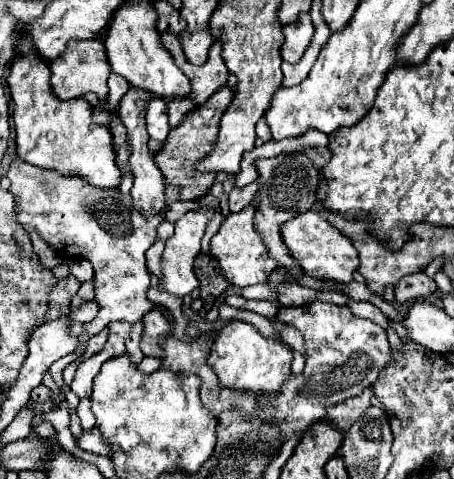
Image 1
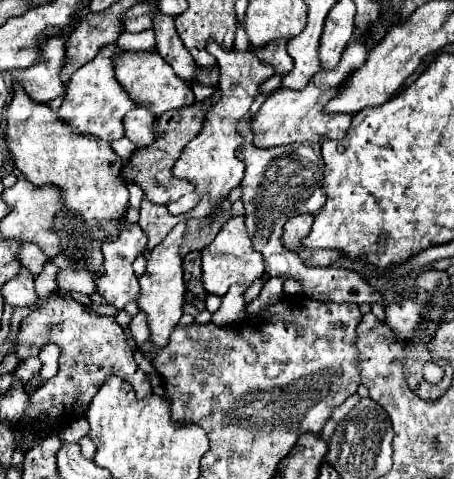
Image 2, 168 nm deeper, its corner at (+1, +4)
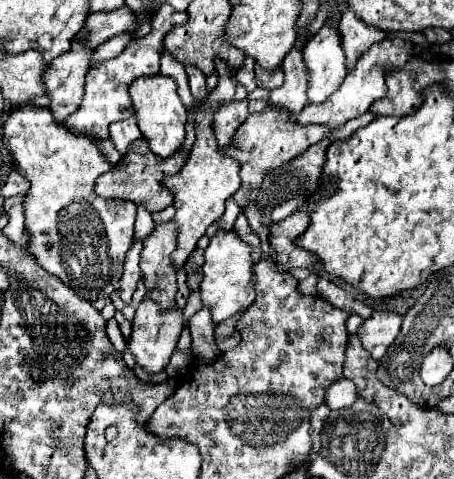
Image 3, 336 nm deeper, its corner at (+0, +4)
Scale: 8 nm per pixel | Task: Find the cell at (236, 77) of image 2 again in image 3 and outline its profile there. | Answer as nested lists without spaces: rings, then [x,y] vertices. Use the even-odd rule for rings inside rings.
[[[221,58],[215,60],[215,68],[219,74],[219,82],[217,86],[209,92],[207,100],[201,104],[199,114],[197,114],[197,122],[195,122],[195,130],[197,130],[197,140],[189,152],[189,160],[185,162],[185,166],[181,168],[179,174],[165,178],[165,186],[173,190],[175,194],[175,202],[173,206],[177,208],[173,222],[177,222],[179,226],[179,236],[177,236],[177,250],[173,252],[173,264],[175,266],[183,266],[187,256],[195,250],[197,240],[205,234],[207,226],[213,224],[215,220],[219,220],[225,212],[225,202],[229,196],[233,196],[239,186],[241,186],[241,178],[239,178],[239,170],[241,164],[237,160],[233,160],[231,156],[225,156],[219,146],[217,146],[217,138],[213,132],[213,116],[217,114],[221,102],[233,102],[235,100],[235,90],[237,90],[237,80],[235,74],[237,70],[231,70]]]

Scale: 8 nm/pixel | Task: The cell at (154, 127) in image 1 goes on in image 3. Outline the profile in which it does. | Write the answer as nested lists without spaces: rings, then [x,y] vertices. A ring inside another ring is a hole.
[[[129,118],[129,120],[121,120],[121,122],[113,122],[111,126],[111,140],[115,144],[115,148],[125,154],[129,150],[129,146],[141,138],[141,130],[135,122],[135,118]]]

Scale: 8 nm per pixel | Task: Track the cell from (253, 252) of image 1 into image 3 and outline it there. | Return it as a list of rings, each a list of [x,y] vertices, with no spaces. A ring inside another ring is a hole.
[[[219,230],[207,250],[205,250],[205,264],[203,264],[203,282],[201,282],[201,300],[205,306],[211,306],[213,320],[219,324],[221,320],[233,316],[239,310],[245,310],[253,304],[257,296],[257,286],[253,278],[253,248],[247,246],[235,230]]]

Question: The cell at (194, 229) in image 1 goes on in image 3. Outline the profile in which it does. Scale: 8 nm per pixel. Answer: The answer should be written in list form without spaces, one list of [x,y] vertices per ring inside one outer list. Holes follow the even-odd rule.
[[[145,294],[143,302],[137,306],[135,318],[133,318],[133,330],[129,338],[129,348],[137,358],[137,364],[143,366],[147,372],[161,372],[173,350],[177,348],[179,334],[183,330],[183,310],[179,306],[171,306],[169,310],[161,310],[161,306],[151,300],[149,294]]]

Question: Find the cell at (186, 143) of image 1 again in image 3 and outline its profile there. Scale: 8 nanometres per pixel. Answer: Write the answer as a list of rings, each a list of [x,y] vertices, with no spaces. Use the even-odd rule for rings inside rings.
[[[139,138],[137,142],[133,142],[133,146],[129,148],[129,152],[123,156],[123,160],[107,174],[101,174],[95,182],[95,192],[101,198],[121,198],[121,200],[131,200],[135,204],[143,204],[149,212],[159,212],[167,206],[173,204],[173,192],[169,188],[165,188],[163,178],[177,174],[181,170],[181,166],[187,160],[187,152],[183,148],[179,148],[173,156],[169,158],[161,158],[157,154],[151,152],[151,148],[147,146],[145,138]]]

